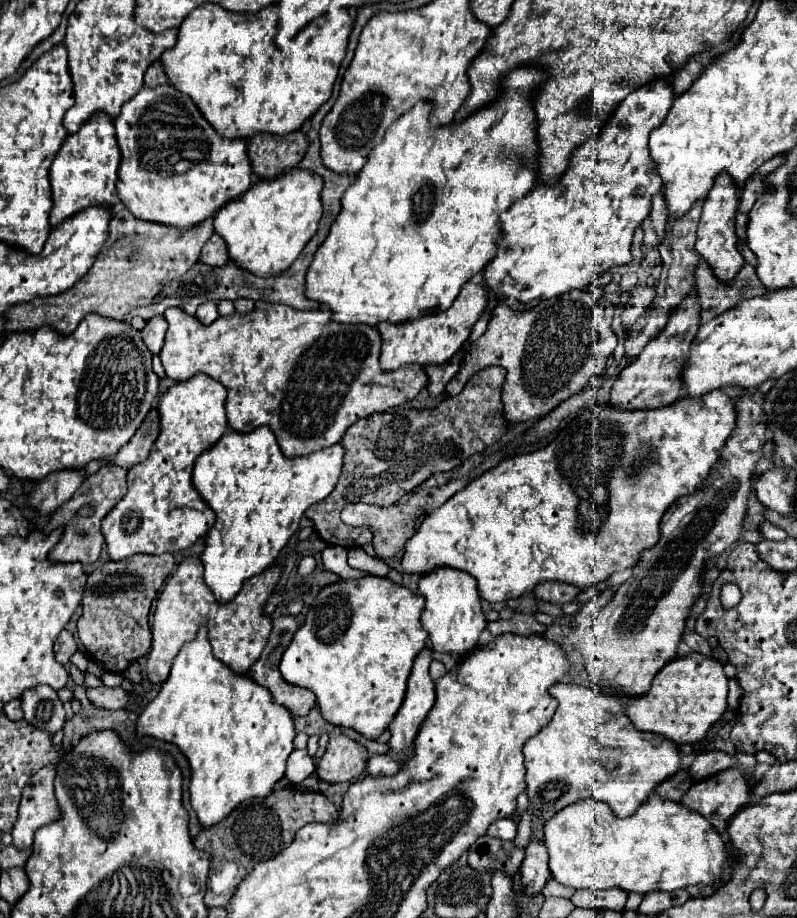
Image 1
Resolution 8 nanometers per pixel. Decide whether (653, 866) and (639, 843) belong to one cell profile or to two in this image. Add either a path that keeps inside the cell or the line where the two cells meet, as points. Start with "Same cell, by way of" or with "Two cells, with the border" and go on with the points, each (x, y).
Same cell, by way of (652, 851)

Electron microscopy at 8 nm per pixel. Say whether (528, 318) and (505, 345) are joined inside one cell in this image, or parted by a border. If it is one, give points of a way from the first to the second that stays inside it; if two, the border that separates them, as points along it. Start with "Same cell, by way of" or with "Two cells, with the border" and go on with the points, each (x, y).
Same cell, by way of (513, 346)

